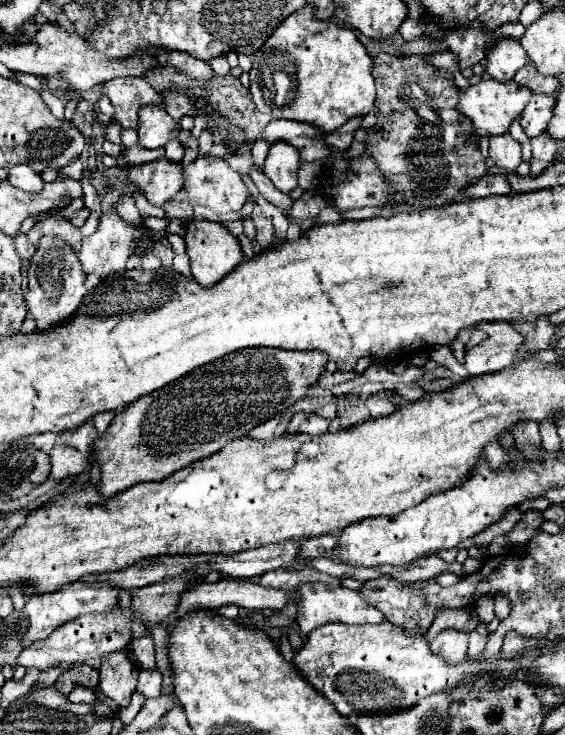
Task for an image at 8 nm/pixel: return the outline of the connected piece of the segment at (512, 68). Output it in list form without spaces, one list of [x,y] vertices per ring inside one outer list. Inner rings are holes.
[[[501,38],[487,56],[487,72],[497,80],[511,80],[527,62],[529,56],[517,38]]]

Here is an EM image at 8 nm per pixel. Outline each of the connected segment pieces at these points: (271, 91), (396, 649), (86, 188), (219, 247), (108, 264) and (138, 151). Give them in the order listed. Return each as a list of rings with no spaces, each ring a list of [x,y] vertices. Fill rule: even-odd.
[[[307,4],[305,8],[293,12],[291,16],[287,16],[283,20],[283,24],[277,26],[277,30],[265,40],[265,44],[253,54],[253,66],[251,66],[251,86],[249,86],[249,92],[251,92],[251,98],[257,106],[259,112],[265,112],[265,114],[271,114],[273,118],[287,118],[287,120],[297,120],[297,122],[309,122],[313,126],[319,126],[323,132],[333,132],[337,130],[341,124],[345,124],[345,120],[353,118],[353,116],[365,116],[371,108],[373,108],[373,102],[375,102],[375,80],[371,76],[373,72],[373,60],[371,56],[367,54],[367,48],[361,44],[361,40],[357,38],[357,34],[351,30],[351,28],[343,28],[343,26],[337,26],[333,22],[325,22],[325,20],[319,20],[315,18],[315,4]]]
[[[333,622],[315,628],[303,644],[293,650],[293,664],[343,716],[377,714],[387,708],[389,712],[397,712],[417,704],[417,700],[429,694],[451,690],[455,684],[473,680],[479,672],[485,672],[483,656],[475,664],[465,658],[463,664],[447,668],[445,662],[429,650],[425,636],[407,636],[389,622],[365,626]]]
[[[81,178],[81,186],[83,186],[83,192],[85,192],[85,196],[83,196],[85,206],[99,212],[99,196],[97,196],[95,186],[91,184],[91,178]]]
[[[201,218],[189,220],[187,232],[185,232],[185,244],[187,244],[189,260],[191,260],[191,272],[197,278],[197,282],[205,288],[211,288],[213,284],[217,284],[217,280],[229,274],[235,268],[235,264],[243,262],[239,240],[231,236],[229,228],[223,222],[211,222],[211,220],[201,220]]]
[[[115,212],[101,216],[97,230],[83,238],[79,258],[87,274],[105,278],[109,272],[125,268],[135,242],[135,230]]]
[[[137,144],[135,146],[127,148],[124,153],[125,158],[129,163],[129,167],[159,160],[163,158],[163,155],[165,157],[164,148],[148,150],[140,147]]]

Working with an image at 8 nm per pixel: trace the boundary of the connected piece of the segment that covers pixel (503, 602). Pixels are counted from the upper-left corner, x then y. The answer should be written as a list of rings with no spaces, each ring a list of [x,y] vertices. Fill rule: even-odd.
[[[498,596],[495,598],[494,611],[496,617],[498,617],[500,620],[505,619],[511,611],[509,600],[507,600],[505,596]]]

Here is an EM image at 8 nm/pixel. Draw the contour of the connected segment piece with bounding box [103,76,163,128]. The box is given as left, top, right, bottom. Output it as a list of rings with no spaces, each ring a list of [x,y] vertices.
[[[115,78],[103,86],[103,94],[115,106],[115,120],[123,128],[137,128],[137,110],[147,104],[163,106],[163,96],[143,78]]]

